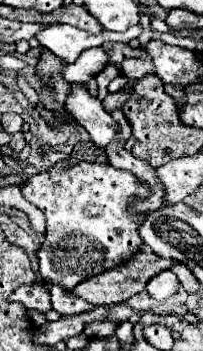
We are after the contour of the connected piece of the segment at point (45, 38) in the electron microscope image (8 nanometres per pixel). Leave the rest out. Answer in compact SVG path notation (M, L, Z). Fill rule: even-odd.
M55 23L55 25L43 25L41 31L35 35L43 47L47 47L51 53L61 57L65 63L73 63L85 49L99 47L107 41L119 41L119 43L129 43L131 39L139 37L141 27L129 27L123 33L113 33L113 31L103 31L101 35L91 35L85 33L77 27Z

